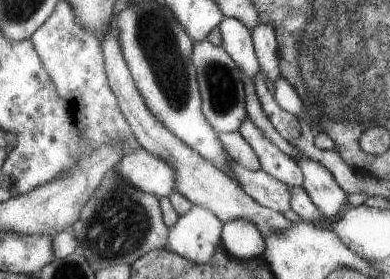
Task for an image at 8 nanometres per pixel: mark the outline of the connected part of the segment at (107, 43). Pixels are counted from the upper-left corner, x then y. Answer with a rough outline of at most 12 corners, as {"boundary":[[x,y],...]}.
{"boundary":[[111,21],[105,75],[137,143],[173,167],[174,191],[263,239],[285,215],[253,201],[145,107]]}

